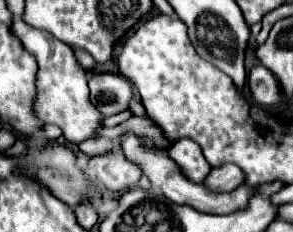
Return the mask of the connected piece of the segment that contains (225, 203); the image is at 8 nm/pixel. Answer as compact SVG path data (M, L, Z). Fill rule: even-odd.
M125 131L125 133L121 135L119 147L121 147L125 159L129 159L131 163L139 165L141 171L143 171L143 175L147 175L147 179L151 181L151 185L153 185L155 189L161 189L161 193L163 193L169 201L173 201L175 205L189 205L189 207L193 207L193 209L197 209L197 211L201 211L201 213L215 213L215 215L227 215L227 213L233 213L235 209L243 209L243 207L247 205L247 199L249 199L249 195L251 195L251 187L241 185L239 189L235 189L235 191L231 191L231 193L215 193L215 191L211 191L211 189L205 187L205 185L193 183L193 181L189 181L189 179L183 175L183 171L179 169L179 165L177 165L165 151L161 151L161 149L159 149L159 151L147 149L147 147L143 145L143 141L141 141L133 131Z

